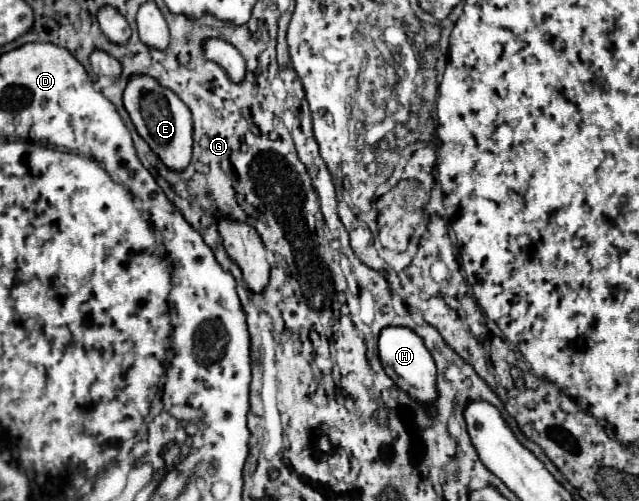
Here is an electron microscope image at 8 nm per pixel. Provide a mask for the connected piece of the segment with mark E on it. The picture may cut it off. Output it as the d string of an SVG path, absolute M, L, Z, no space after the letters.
M145 75L131 77L123 93L123 101L137 133L147 141L163 165L171 171L183 171L191 161L193 147L193 119L187 105L171 89L161 87L155 79Z

